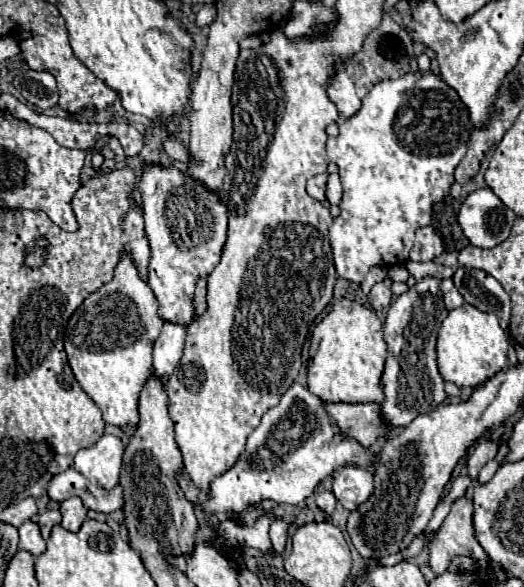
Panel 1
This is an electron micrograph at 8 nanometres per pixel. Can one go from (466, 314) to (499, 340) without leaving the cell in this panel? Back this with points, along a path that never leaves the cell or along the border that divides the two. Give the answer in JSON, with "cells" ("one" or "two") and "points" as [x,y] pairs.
{"cells":"one","points":[[481,324]]}

